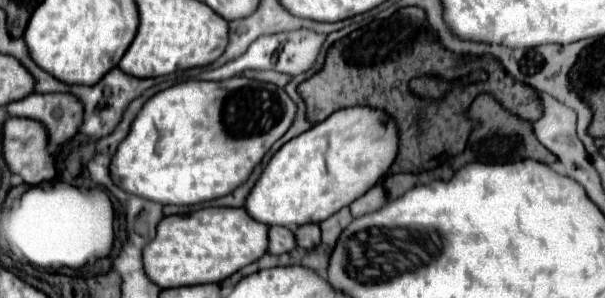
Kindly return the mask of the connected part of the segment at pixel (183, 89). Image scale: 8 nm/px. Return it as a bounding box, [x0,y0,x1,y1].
[110,77,294,205]

